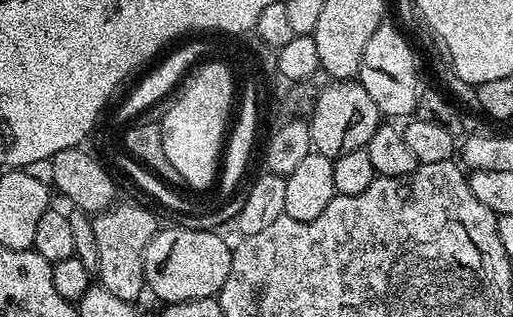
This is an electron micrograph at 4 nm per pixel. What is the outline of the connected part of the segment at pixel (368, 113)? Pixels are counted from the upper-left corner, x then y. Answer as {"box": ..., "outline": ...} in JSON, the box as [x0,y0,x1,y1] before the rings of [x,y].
{"box":[309,80,380,158],"outline":[[[357,80],[335,81],[320,91],[309,110],[310,144],[313,152],[323,153],[328,158],[348,155],[348,151],[365,149],[378,130],[380,114],[376,103],[372,103],[372,95],[364,91],[364,87]]]}

